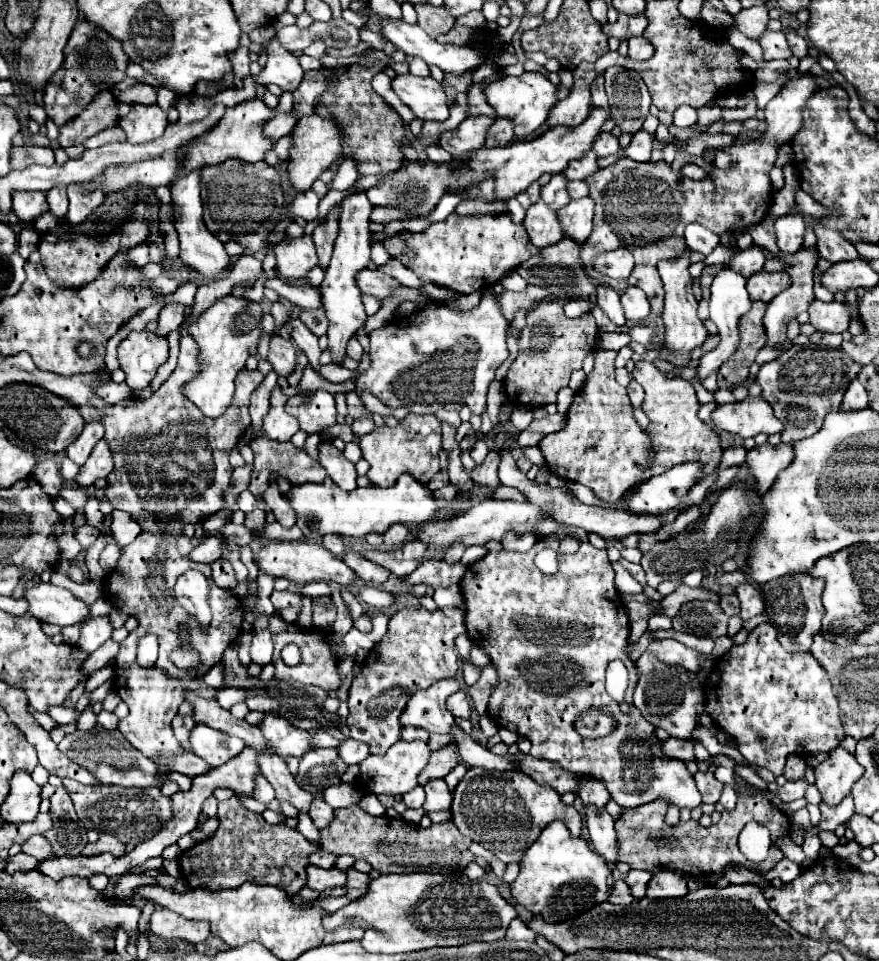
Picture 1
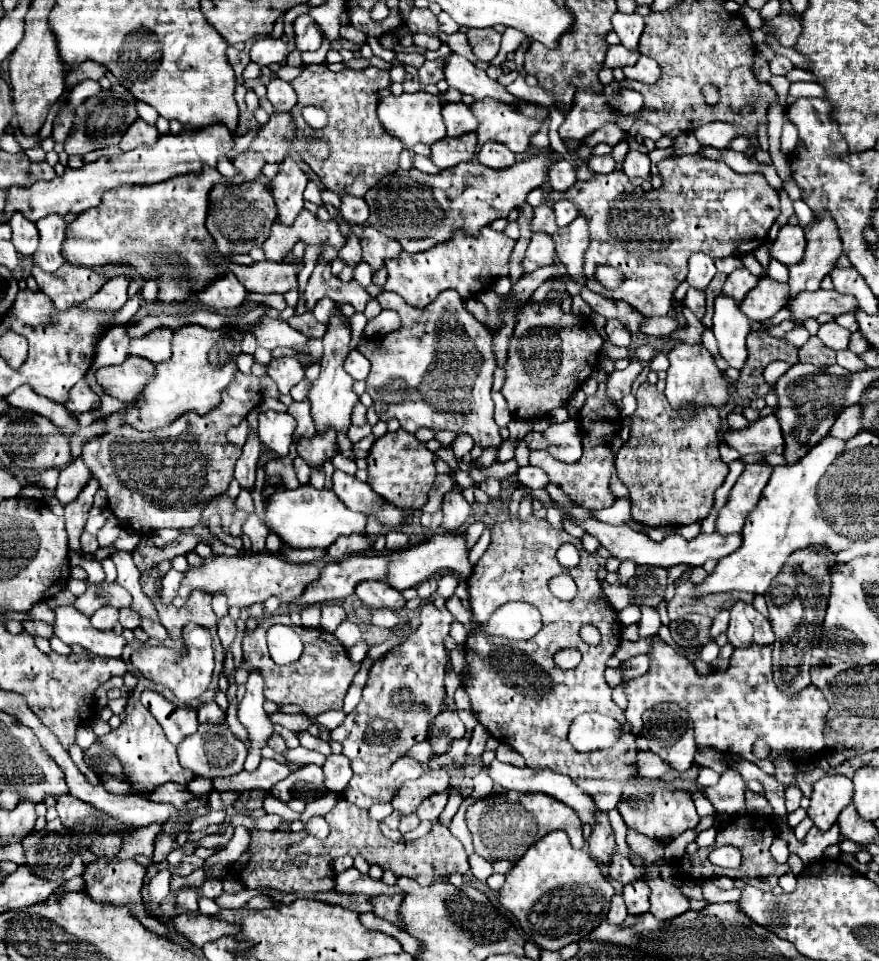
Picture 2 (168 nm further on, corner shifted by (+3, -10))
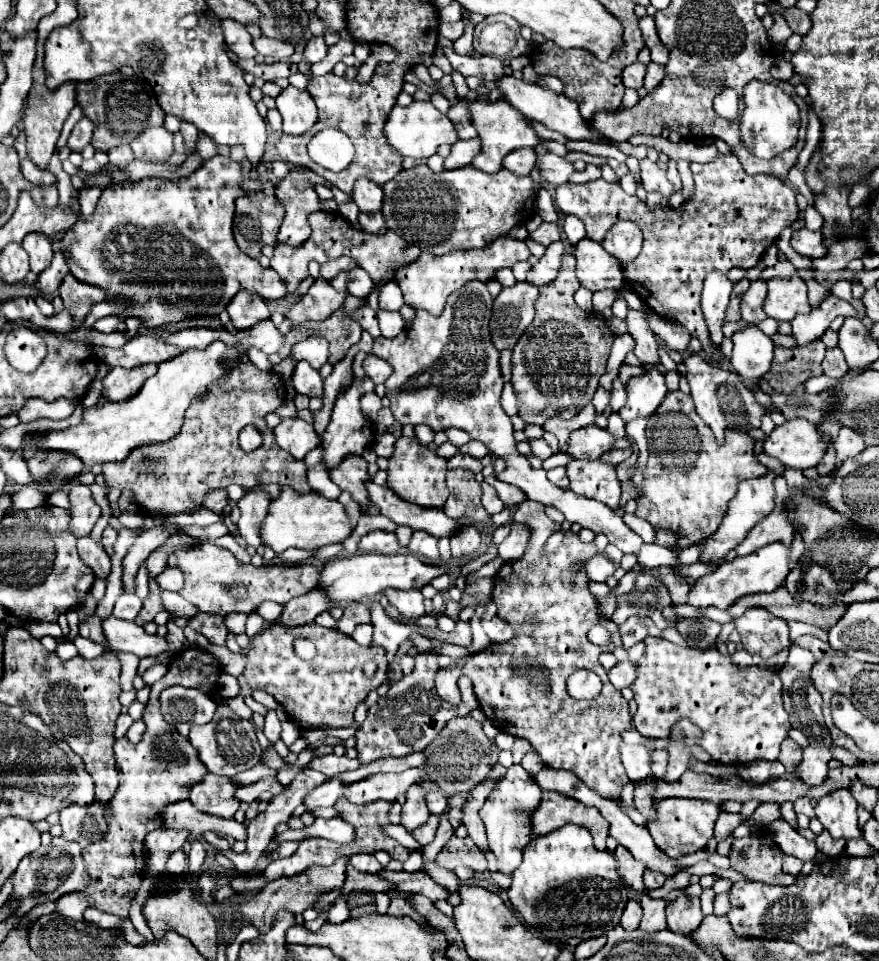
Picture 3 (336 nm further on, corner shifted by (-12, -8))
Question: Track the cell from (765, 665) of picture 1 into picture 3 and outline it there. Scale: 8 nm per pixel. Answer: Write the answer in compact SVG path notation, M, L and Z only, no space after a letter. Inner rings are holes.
M646 637L644 645L646 649L642 659L634 663L636 681L630 687L634 691L634 701L638 703L638 711L634 715L634 727L638 733L648 737L670 737L670 729L676 725L676 721L690 719L696 727L700 727L700 747L704 747L718 763L738 765L758 759L778 759L780 745L790 731L788 713L782 707L782 683L778 669L738 669L732 661L728 661L728 655L720 653L716 647L690 649L656 637Z

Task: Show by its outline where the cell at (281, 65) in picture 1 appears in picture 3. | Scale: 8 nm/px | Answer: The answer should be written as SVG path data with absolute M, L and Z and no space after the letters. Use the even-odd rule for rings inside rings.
M292 85L276 97L276 107L282 115L282 131L288 135L302 135L318 121L318 109L310 93Z

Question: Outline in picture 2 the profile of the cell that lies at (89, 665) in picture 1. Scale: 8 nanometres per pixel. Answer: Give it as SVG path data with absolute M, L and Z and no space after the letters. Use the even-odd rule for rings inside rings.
M75 605L53 607L55 635L68 645L78 644L87 651L103 657L121 657L123 645L127 643L121 635L101 633L91 625L90 618L83 615Z

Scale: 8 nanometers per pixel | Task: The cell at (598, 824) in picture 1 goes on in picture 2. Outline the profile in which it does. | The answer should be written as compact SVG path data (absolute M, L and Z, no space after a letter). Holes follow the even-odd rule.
M613 851L613 859L609 861L609 867L605 867L607 875L611 881L619 881L623 885L633 883L635 879L639 879L645 869L637 869L631 865L631 861L627 857L623 857L619 851Z

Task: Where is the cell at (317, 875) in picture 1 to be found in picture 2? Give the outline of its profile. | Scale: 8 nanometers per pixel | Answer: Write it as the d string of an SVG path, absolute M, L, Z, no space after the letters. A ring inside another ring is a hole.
M347 869L337 873L337 889L339 893L347 895L381 895L381 893L401 893L399 887L383 885L381 881L373 881L369 875L359 873L357 869Z

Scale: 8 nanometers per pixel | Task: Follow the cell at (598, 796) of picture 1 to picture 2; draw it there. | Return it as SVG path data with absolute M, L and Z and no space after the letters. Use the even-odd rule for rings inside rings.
M597 811L597 827L591 827L589 849L591 849L589 855L597 863L607 863L609 853L615 849L613 831L611 831L611 825L609 825L609 819L607 819L605 811Z

